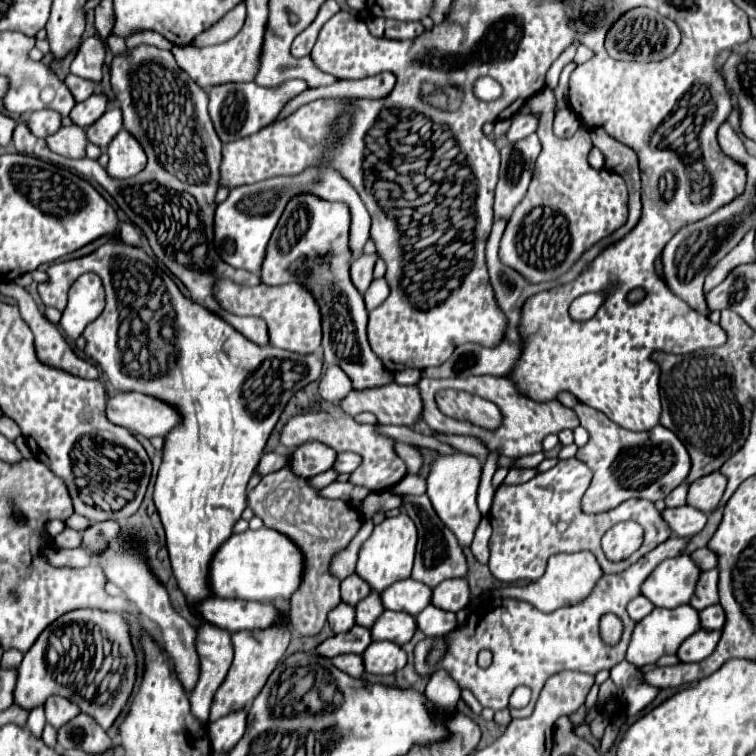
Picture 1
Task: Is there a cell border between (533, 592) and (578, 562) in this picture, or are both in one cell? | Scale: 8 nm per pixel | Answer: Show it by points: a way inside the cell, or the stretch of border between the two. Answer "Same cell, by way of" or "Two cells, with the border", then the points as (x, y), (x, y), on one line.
Same cell, by way of (536, 596)

